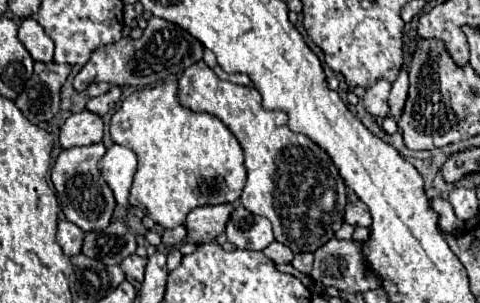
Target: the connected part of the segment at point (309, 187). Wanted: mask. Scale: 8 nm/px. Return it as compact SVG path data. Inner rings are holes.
M197 61L197 65L191 65L183 71L177 83L177 99L183 107L189 107L191 111L207 111L221 119L231 133L237 137L237 141L243 147L245 153L245 167L247 167L247 183L243 187L243 193L239 197L241 205L249 209L255 215L263 215L273 223L275 239L289 245L293 253L307 253L317 251L323 243L333 239L335 231L343 225L343 209L347 201L347 187L343 179L337 173L337 167L329 159L329 155L313 143L309 137L301 133L293 133L287 127L287 115L283 111L265 111L261 107L261 95L251 85L237 85L231 81L221 81L213 69L209 69L203 61Z

